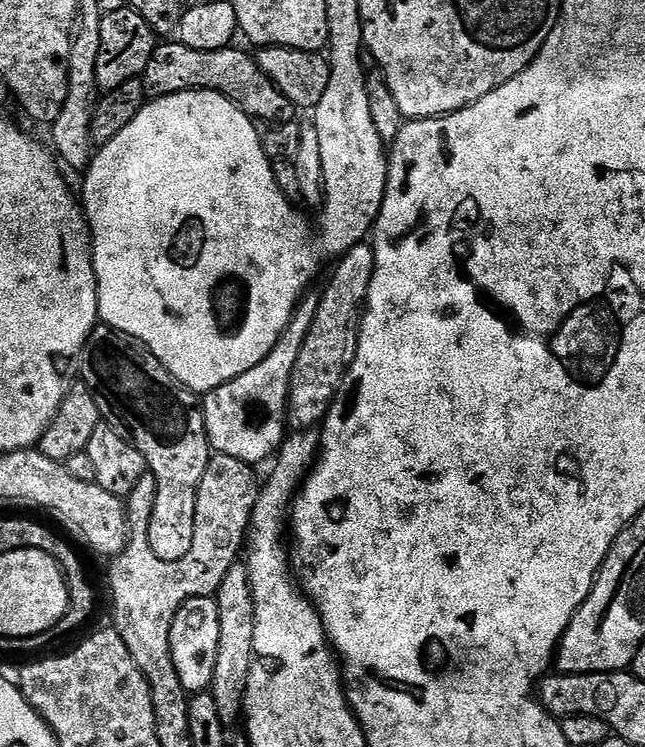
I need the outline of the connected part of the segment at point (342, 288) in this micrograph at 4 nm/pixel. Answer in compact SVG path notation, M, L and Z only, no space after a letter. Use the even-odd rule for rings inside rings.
M371 243L354 246L345 256L335 261L336 269L324 292L319 293L318 314L314 326L306 334L306 343L298 358L296 373L292 375L292 395L288 398L288 418L296 430L312 430L323 421L336 401L344 375L354 362L360 337L360 318L374 278L374 250Z

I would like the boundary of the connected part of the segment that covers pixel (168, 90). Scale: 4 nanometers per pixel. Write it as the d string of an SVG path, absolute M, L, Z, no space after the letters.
M172 42L157 43L150 62L146 62L142 77L145 97L157 100L179 92L207 90L233 100L247 116L266 124L291 124L297 119L298 110L290 98L286 98L286 94L282 94L270 78L266 78L251 55L247 56L237 46L222 50L190 50L190 46L179 42L168 43Z

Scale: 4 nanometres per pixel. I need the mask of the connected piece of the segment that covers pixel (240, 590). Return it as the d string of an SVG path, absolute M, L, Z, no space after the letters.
M237 562L234 566L230 566L230 570L226 570L226 578L222 578L222 586L218 586L215 597L218 602L218 622L222 622L222 638L218 638L218 666L214 666L214 674L216 676L212 679L212 687L210 691L215 704L218 705L218 718L222 718L224 725L232 726L232 723L234 723L236 719L241 719L244 711L244 699L246 699L246 690L248 689L248 683L250 682L250 670L252 669L254 658L256 657L254 654L254 622L256 621L256 611L254 610L254 594L252 593L252 587L250 586L250 574L248 573L247 563Z

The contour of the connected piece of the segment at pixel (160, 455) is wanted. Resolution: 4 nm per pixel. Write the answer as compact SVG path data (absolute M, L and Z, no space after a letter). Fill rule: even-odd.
M98 326L90 334L84 351L78 357L78 376L96 395L101 421L122 434L122 438L126 438L126 442L130 442L130 446L142 454L148 463L148 472L156 480L156 500L152 504L148 527L150 550L154 550L162 562L178 562L186 558L186 554L190 554L190 546L194 546L198 490L214 455L206 434L201 397L179 384L166 370L166 366L154 358L150 349L107 326Z

